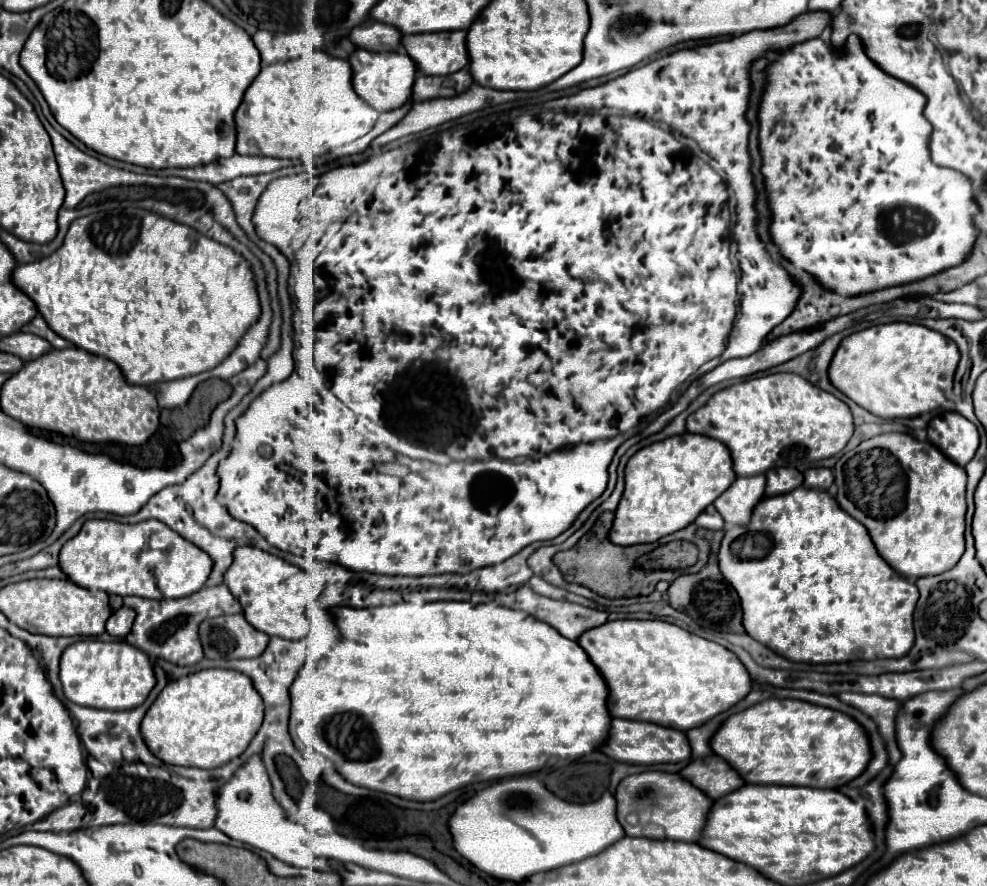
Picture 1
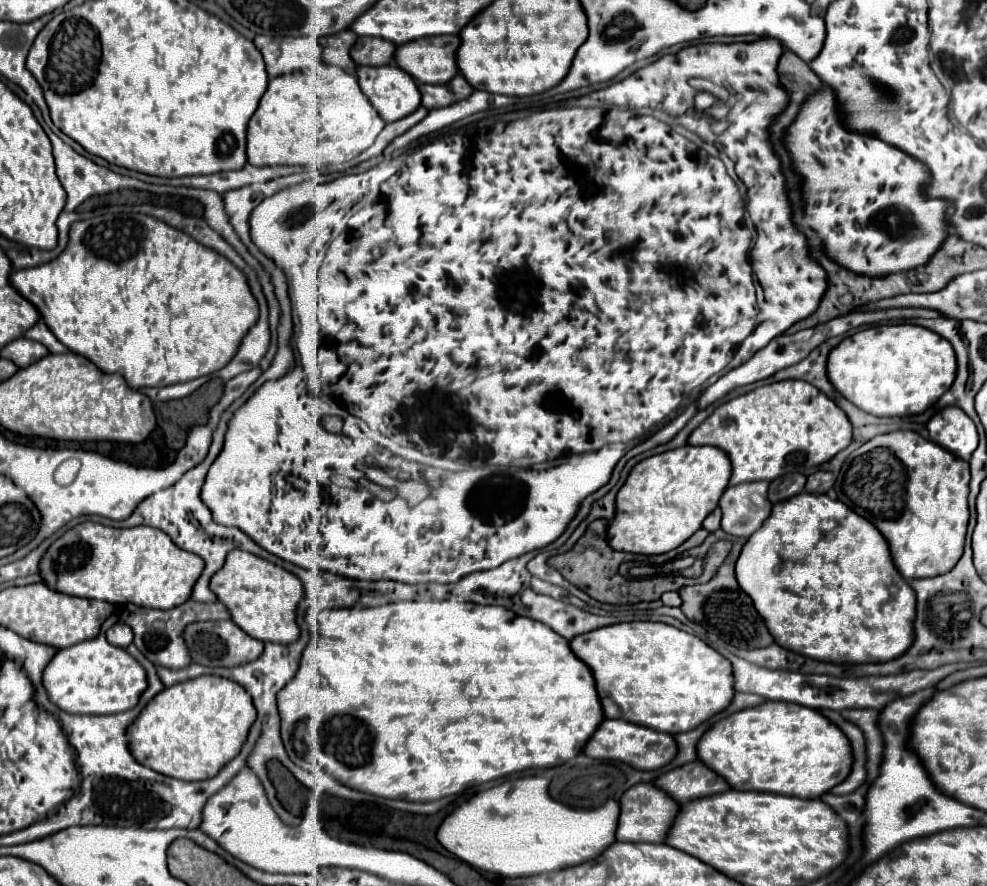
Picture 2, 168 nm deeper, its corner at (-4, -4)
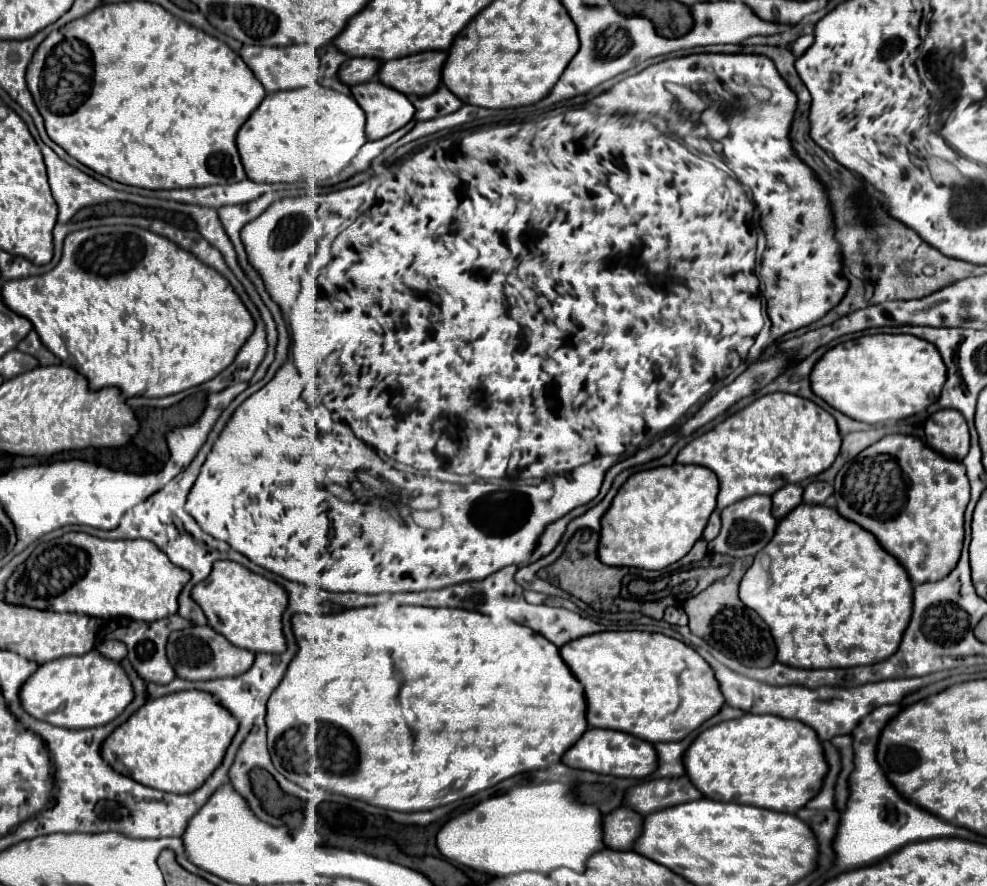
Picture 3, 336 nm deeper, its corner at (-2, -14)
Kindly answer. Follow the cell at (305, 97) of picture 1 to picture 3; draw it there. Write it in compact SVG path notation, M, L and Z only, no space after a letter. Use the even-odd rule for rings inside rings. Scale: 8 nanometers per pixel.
M322 85L278 91L278 93L268 93L262 99L260 107L240 127L236 137L236 147L248 179L254 179L258 183L294 183L304 177L308 183L316 185L316 183L326 183L328 179L336 177L342 169L346 169L352 157L366 143L364 125L366 125L366 115L350 95L342 95Z

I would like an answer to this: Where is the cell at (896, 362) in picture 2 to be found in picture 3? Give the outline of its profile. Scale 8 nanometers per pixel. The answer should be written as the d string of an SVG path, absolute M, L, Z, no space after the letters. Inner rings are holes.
M862 335L838 343L814 365L812 391L836 411L864 423L906 419L932 405L946 381L946 365L938 349L914 335Z

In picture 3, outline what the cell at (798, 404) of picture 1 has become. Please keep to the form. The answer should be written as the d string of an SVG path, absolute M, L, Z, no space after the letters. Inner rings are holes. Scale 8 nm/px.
M768 393L760 399L756 399L752 405L744 407L742 411L726 417L722 423L718 423L712 431L696 437L690 441L676 457L676 463L682 465L702 465L716 473L720 481L720 493L718 493L718 505L716 509L722 511L730 503L736 503L738 499L750 497L750 495L774 495L784 485L800 483L808 477L814 477L828 469L838 451L840 451L842 437L838 433L838 427L834 423L834 417L826 413L816 403L810 403L798 395L792 393Z

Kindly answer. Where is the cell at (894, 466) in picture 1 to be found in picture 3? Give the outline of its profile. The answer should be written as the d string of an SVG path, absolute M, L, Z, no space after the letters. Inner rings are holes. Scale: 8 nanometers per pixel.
M886 435L866 447L856 459L842 465L834 481L836 509L842 517L876 535L878 543L898 559L910 579L918 583L944 579L958 563L964 541L964 509L970 501L970 483L960 461L950 461L910 435Z

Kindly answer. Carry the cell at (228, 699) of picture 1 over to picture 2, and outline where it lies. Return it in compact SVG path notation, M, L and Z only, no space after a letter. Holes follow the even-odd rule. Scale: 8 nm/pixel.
M202 675L160 691L130 725L130 751L138 763L184 781L214 777L248 739L248 729L256 721L252 697L236 681L216 675Z

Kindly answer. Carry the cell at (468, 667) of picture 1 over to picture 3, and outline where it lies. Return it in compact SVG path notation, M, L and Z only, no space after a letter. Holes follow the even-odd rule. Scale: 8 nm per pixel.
M374 605L360 609L346 609L334 615L294 615L292 631L298 643L298 653L290 661L286 675L278 689L268 699L266 727L268 727L268 745L272 757L282 763L282 773L286 779L292 771L302 773L302 755L304 755L304 773L310 775L312 783L318 789L338 793L350 799L364 801L374 807L394 809L394 811L430 811L440 805L448 805L458 799L466 799L478 791L484 791L516 773L546 769L560 761L562 753L572 747L572 743L586 731L584 717L584 691L566 663L560 659L558 647L548 639L534 633L532 629L518 625L514 621L494 623L490 617L464 611L464 609L446 609L446 607L418 607L418 605Z

